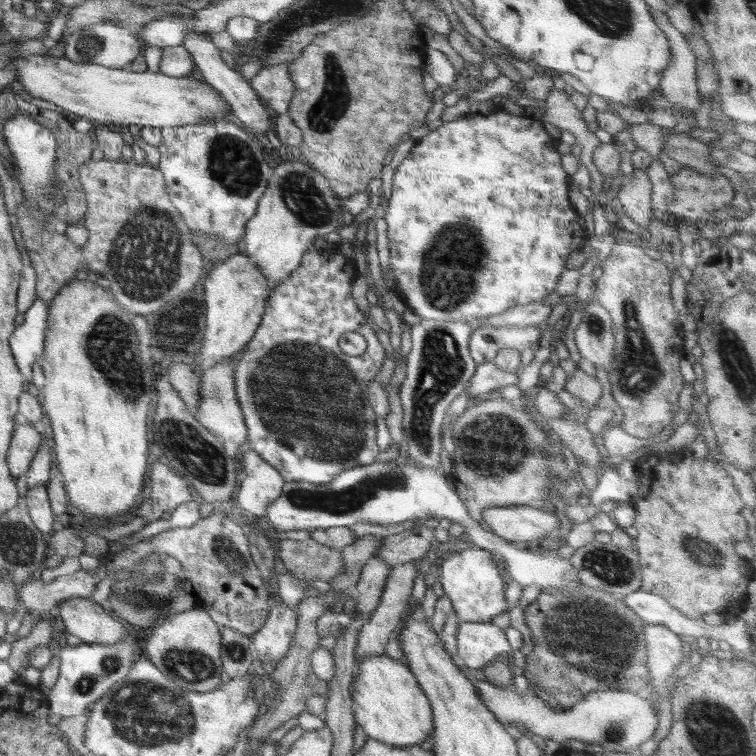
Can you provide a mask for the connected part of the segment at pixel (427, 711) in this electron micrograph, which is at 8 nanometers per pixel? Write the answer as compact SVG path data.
M370 654L358 662L352 676L350 700L354 704L352 714L355 724L360 725L369 738L384 744L416 746L434 732L432 707L418 680L408 666L386 654Z

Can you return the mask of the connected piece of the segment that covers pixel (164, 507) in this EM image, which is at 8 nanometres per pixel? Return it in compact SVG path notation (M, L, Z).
M154 464L150 468L152 492L148 500L136 509L131 517L142 517L146 524L162 518L164 512L174 512L182 503L192 500L189 485L182 475L164 464Z

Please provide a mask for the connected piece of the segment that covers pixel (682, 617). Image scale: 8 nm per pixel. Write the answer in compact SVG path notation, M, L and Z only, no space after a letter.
M638 589L638 592L624 596L622 600L624 600L624 604L632 606L632 610L642 620L648 620L647 624L666 626L676 634L692 634L692 630L694 630L694 619L690 620L689 616L672 607L660 595Z

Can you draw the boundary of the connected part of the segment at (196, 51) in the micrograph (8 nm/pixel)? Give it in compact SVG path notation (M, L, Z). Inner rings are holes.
M190 32L188 36L184 36L182 45L190 51L192 59L208 85L216 89L232 107L232 113L244 124L244 127L250 128L256 134L266 135L268 128L273 123L273 113L270 109L264 106L256 92L250 87L240 74L237 68L232 69L220 57L219 49L212 43L211 39L204 34Z

